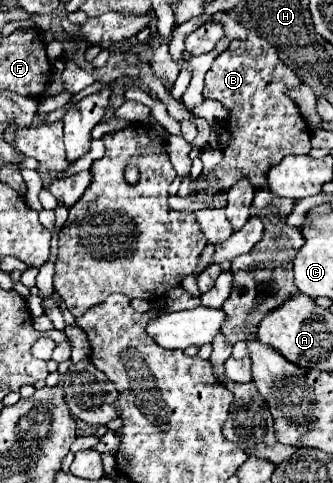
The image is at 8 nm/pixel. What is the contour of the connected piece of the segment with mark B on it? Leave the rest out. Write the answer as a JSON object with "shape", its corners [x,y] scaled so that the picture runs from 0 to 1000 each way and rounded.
{"shape":[[[751,66],[739,83],[703,83],[679,108],[667,108],[655,120],[643,120],[643,133],[619,153],[619,174],[613,174],[607,195],[613,195],[613,203],[655,207],[685,228],[679,265],[691,273],[691,286],[685,286],[685,302],[667,311],[667,319],[673,319],[667,335],[637,352],[637,364],[649,373],[619,369],[619,381],[595,381],[595,373],[589,373],[589,377],[577,377],[577,393],[607,398],[607,393],[649,385],[667,398],[667,393],[691,393],[721,369],[739,369],[769,393],[805,393],[799,360],[817,344],[841,340],[841,331],[865,319],[925,319],[937,306],[931,302],[931,269],[925,269],[889,211],[877,211],[859,199],[859,186],[901,178],[901,174],[907,174],[901,161],[865,137],[853,137],[841,128],[823,95],[811,95],[769,66]]]}

